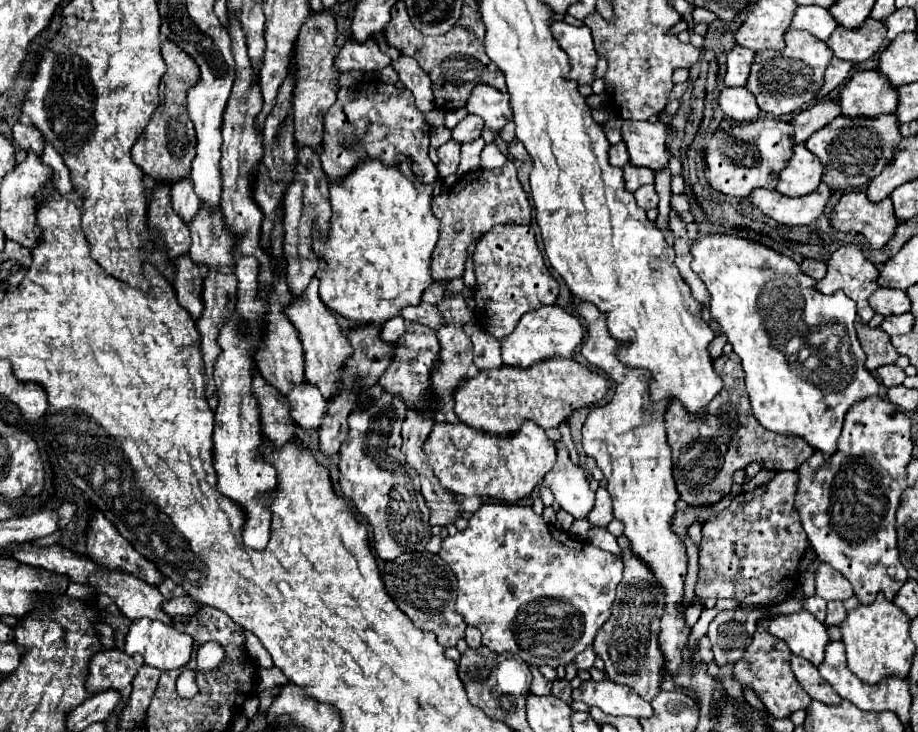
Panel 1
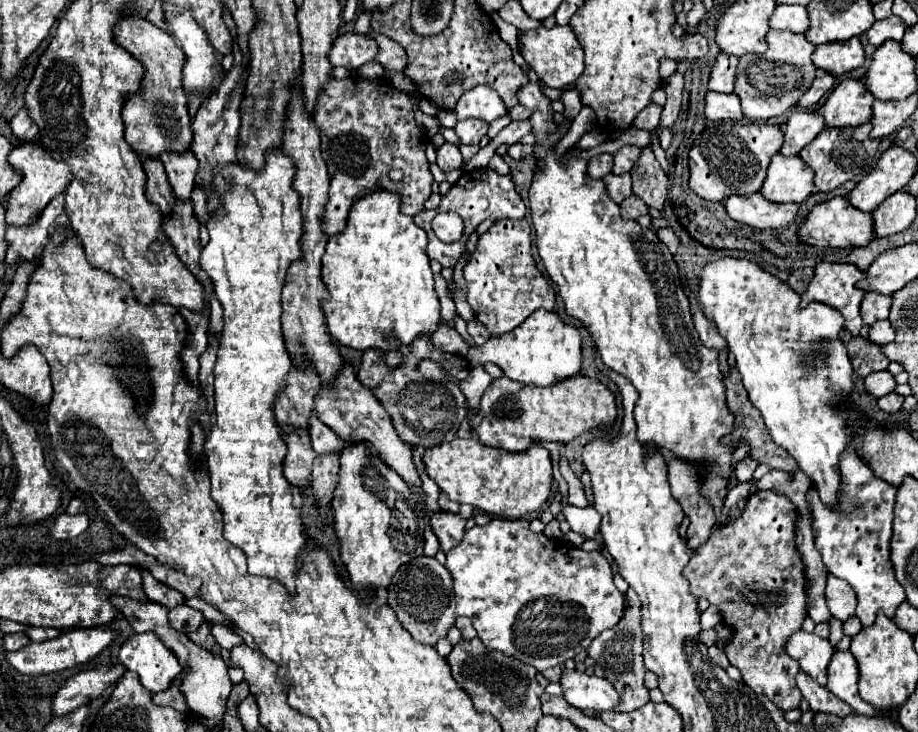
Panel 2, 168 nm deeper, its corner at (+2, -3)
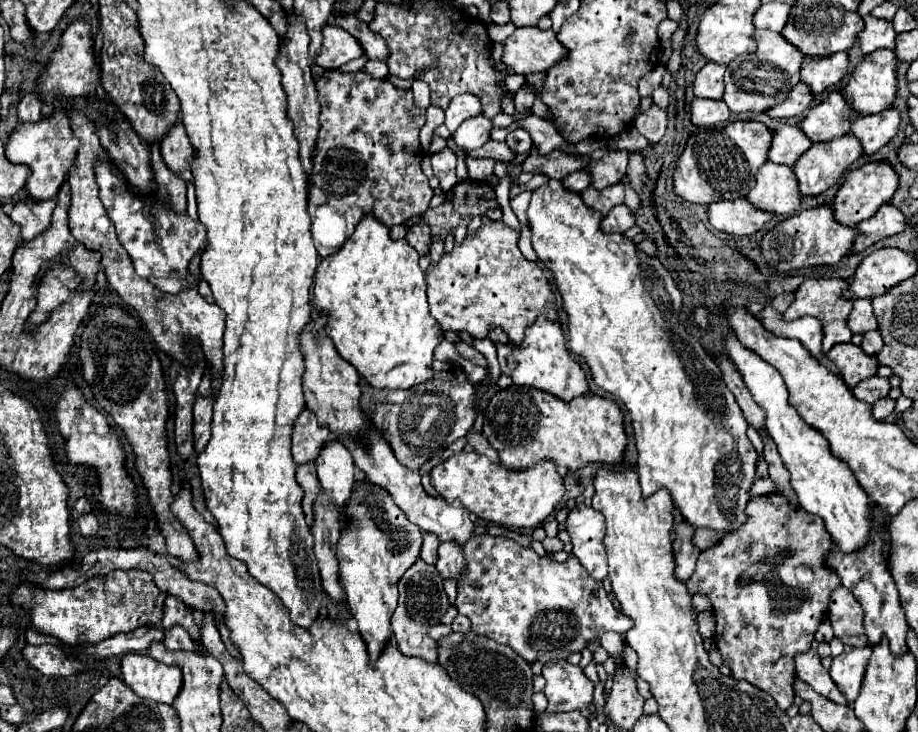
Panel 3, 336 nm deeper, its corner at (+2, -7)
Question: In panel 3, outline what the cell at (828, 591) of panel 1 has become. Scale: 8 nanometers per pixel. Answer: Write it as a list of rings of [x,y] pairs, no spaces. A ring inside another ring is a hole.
[[[837,587],[829,599],[829,621],[833,625],[835,635],[851,645],[863,647],[867,645],[867,635],[863,629],[863,609],[859,601],[845,587]]]

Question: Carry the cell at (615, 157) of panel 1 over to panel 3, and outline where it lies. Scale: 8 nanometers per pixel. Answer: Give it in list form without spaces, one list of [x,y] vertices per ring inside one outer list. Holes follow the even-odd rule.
[[[579,169],[579,171],[571,173],[571,175],[567,175],[567,177],[563,179],[563,185],[565,185],[567,189],[571,189],[571,191],[581,193],[583,189],[587,189],[587,187],[591,185],[591,175],[587,175],[587,169]]]

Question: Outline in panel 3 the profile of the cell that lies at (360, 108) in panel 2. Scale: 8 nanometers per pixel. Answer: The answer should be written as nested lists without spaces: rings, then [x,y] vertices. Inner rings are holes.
[[[365,71],[357,73],[325,73],[317,81],[321,103],[321,129],[315,147],[315,169],[309,187],[309,215],[311,233],[321,257],[333,255],[353,235],[357,223],[371,213],[387,227],[405,223],[407,219],[421,215],[429,209],[429,201],[435,195],[429,187],[429,179],[421,171],[423,149],[419,143],[419,131],[425,125],[425,109],[415,107],[413,93],[395,87],[387,79],[373,79]]]

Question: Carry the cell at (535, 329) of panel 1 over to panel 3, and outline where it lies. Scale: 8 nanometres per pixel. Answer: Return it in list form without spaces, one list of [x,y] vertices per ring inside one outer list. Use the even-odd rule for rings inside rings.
[[[537,317],[533,325],[525,329],[525,339],[519,345],[499,345],[499,365],[501,373],[511,377],[515,385],[529,385],[551,395],[557,395],[563,401],[571,401],[573,397],[589,393],[587,375],[581,365],[571,357],[565,337],[561,333],[561,325]]]

